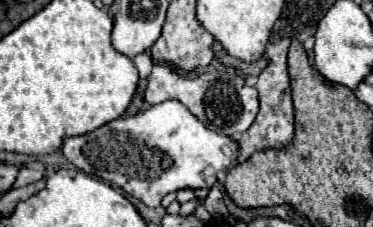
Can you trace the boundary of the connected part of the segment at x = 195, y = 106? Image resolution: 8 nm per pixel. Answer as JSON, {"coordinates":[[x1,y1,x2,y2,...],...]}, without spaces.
{"coordinates":[[157,63,157,65,153,65,153,71,147,77,147,81,149,81,147,89,145,89,147,103,155,105,155,103,163,103,167,99,179,99,209,129,223,133,223,135,235,137,235,135,247,131,259,111,259,99,257,99,255,87,247,85,245,79,235,73,235,69,209,71,209,73,203,73,203,75,197,75,195,79,191,79,167,63]]}

